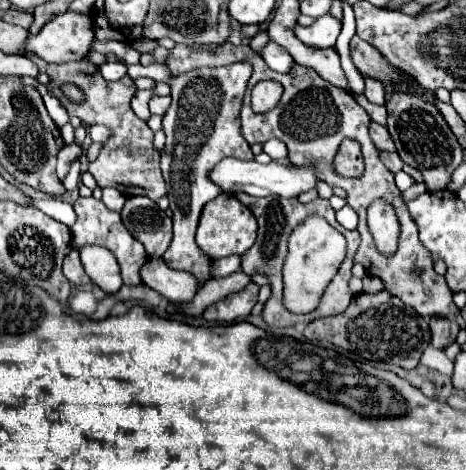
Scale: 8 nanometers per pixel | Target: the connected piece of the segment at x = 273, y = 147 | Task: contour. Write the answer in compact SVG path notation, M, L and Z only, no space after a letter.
M268 140L266 144L264 144L264 152L272 158L272 160L276 160L276 162L282 162L282 160L286 160L286 146L280 142L280 140Z

